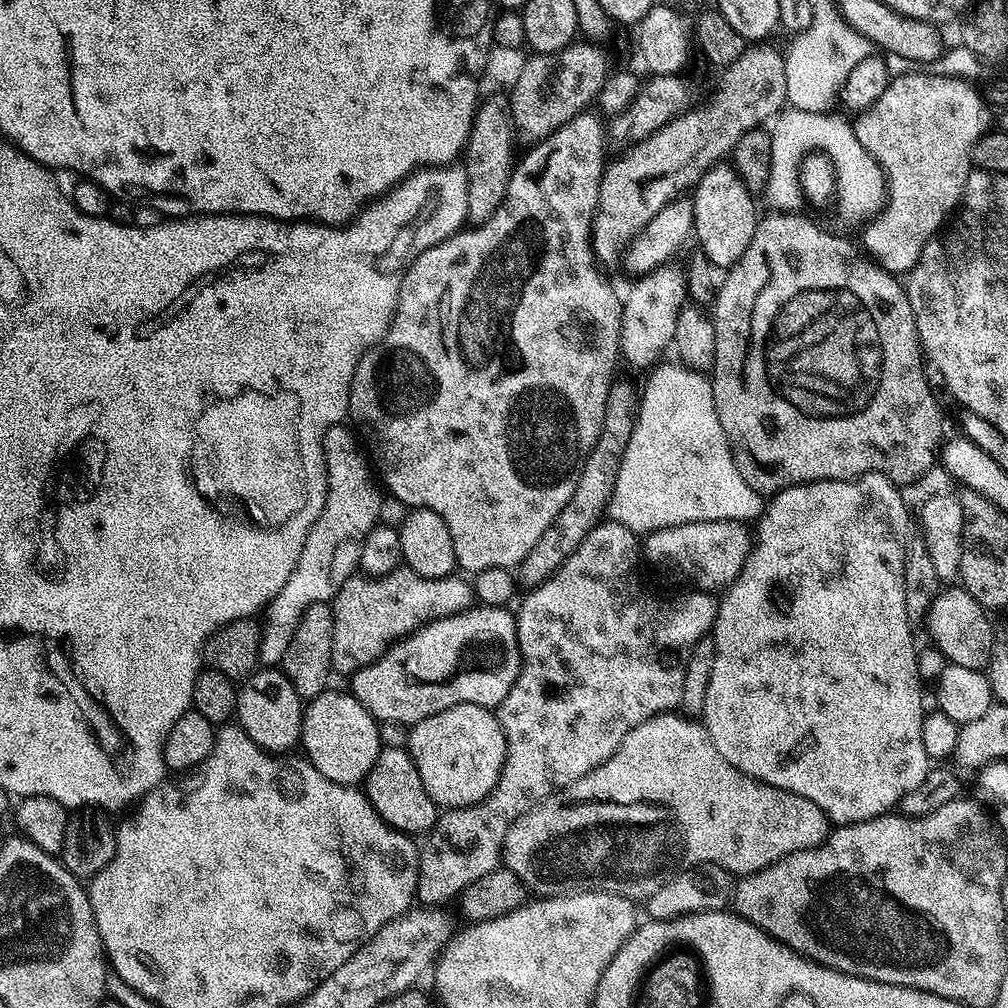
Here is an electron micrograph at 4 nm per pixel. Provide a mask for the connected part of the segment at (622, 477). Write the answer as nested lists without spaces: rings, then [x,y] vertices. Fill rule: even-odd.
[[[664,363],[651,369],[641,389],[634,430],[619,464],[607,517],[637,534],[690,522],[759,519],[763,497],[738,470],[714,406],[711,381],[683,363]]]

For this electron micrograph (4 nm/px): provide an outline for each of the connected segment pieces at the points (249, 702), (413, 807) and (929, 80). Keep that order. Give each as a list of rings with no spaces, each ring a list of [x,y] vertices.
[[[261,667],[239,685],[236,693],[236,715],[239,727],[265,752],[284,754],[287,748],[300,744],[300,727],[304,721],[305,705],[284,677],[283,671],[275,667]]]
[[[381,747],[370,774],[362,782],[362,791],[379,816],[399,832],[407,832],[416,838],[431,832],[436,825],[438,805],[432,801],[430,794],[426,794],[426,786],[422,786],[422,777],[418,775],[418,766],[414,766],[407,748]]]
[[[925,70],[912,71],[916,72],[904,72],[901,76],[893,75],[888,81],[886,90],[882,90],[882,98],[878,98],[878,102],[874,102],[874,106],[870,106],[865,112],[859,113],[859,116],[854,122],[858,142],[862,142],[862,146],[866,146],[868,153],[879,162],[886,181],[886,199],[884,201],[884,207],[865,223],[869,224],[864,228],[864,244],[862,243],[862,248],[871,259],[875,260],[876,263],[880,265],[880,267],[885,268],[887,272],[893,274],[908,273],[918,262],[918,258],[922,254],[926,242],[930,242],[934,239],[937,233],[949,223],[953,213],[961,207],[968,175],[974,170],[972,151],[975,148],[975,144],[990,131],[994,124],[993,109],[990,107],[987,99],[982,95],[981,90],[979,92],[979,90],[976,89],[979,87],[977,87],[975,83],[961,80],[958,77],[932,76]]]

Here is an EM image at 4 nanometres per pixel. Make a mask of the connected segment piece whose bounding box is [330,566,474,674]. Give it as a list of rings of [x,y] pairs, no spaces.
[[[406,566],[395,568],[390,574],[385,576],[365,576],[363,574],[353,574],[338,590],[335,597],[330,601],[332,605],[332,617],[334,618],[334,642],[332,643],[332,666],[338,673],[345,672],[351,674],[359,670],[362,666],[366,666],[370,662],[374,662],[384,653],[385,649],[389,648],[391,644],[401,640],[404,636],[409,636],[411,632],[417,632],[422,625],[430,623],[432,620],[441,620],[447,616],[453,616],[459,612],[466,611],[467,608],[473,607],[474,604],[474,588],[471,583],[468,584],[464,580],[459,580],[459,575],[453,574],[450,576],[443,576],[442,578],[422,578],[418,574],[414,574]]]

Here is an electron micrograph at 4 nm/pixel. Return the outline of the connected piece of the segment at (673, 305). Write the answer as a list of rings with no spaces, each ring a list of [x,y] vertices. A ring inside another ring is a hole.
[[[672,266],[655,268],[653,272],[643,273],[632,284],[632,289],[622,300],[620,310],[620,354],[623,363],[628,363],[632,368],[651,369],[661,359],[664,351],[673,347],[674,326],[678,322],[678,314],[686,303],[685,277],[675,272]]]

